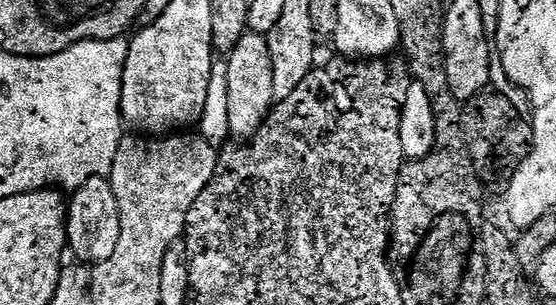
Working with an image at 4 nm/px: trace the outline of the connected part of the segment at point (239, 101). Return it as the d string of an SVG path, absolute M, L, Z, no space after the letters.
M248 33L232 49L226 63L226 123L234 135L239 135L239 140L249 140L258 132L258 126L264 122L267 113L270 112L275 102L275 95L272 93L272 57L270 56L270 44L267 36Z

